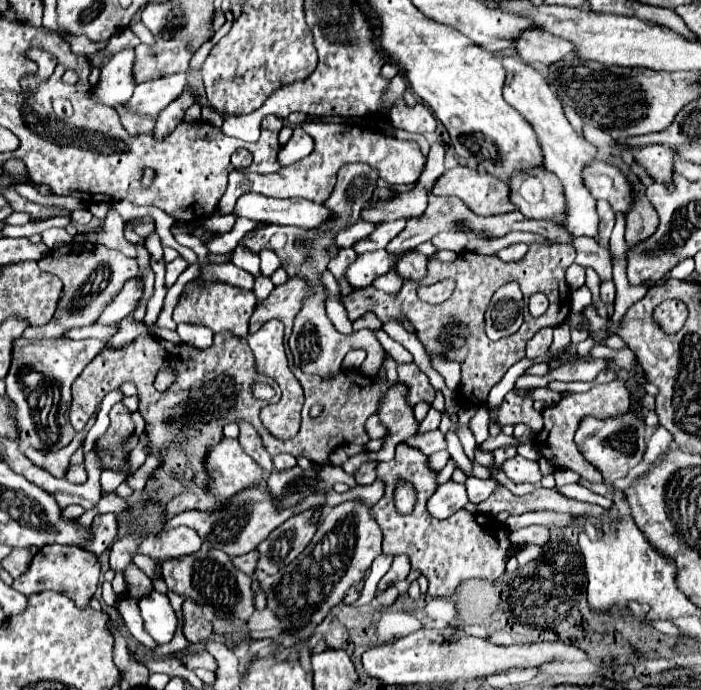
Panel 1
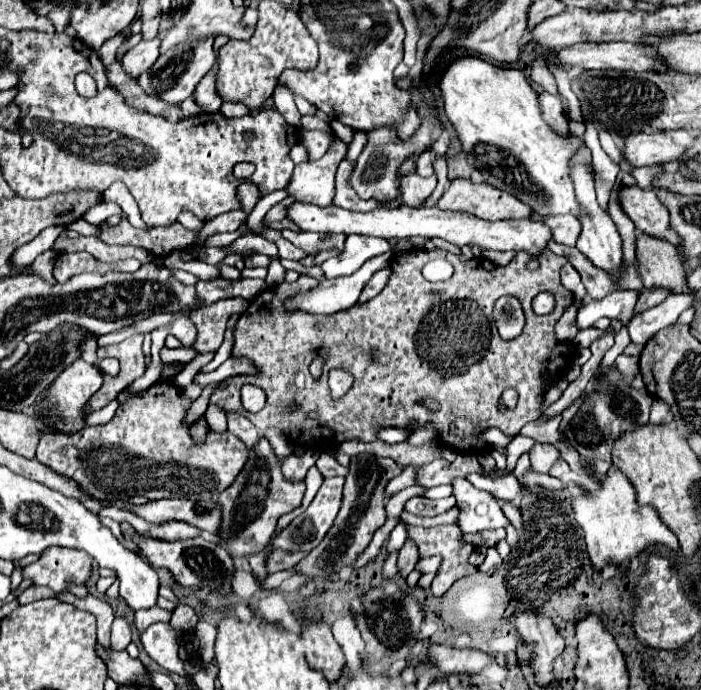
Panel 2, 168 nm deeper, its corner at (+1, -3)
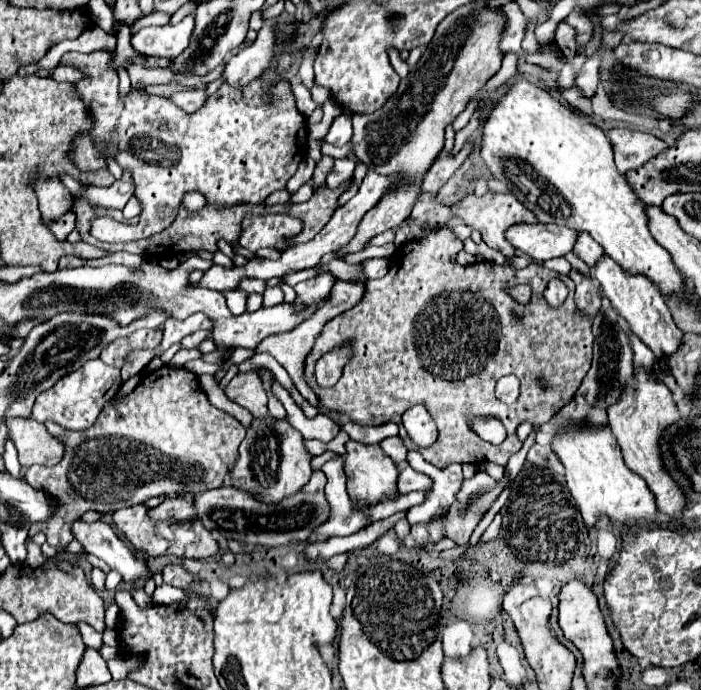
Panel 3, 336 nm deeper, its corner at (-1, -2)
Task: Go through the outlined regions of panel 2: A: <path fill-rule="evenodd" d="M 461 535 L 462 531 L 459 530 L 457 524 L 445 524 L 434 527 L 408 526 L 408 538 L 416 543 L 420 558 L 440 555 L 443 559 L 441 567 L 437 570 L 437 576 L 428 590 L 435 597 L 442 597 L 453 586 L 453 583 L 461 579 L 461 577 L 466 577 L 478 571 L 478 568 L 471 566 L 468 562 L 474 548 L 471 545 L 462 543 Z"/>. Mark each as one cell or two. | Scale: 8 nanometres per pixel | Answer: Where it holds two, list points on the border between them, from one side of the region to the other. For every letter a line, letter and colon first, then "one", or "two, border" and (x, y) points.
A: one

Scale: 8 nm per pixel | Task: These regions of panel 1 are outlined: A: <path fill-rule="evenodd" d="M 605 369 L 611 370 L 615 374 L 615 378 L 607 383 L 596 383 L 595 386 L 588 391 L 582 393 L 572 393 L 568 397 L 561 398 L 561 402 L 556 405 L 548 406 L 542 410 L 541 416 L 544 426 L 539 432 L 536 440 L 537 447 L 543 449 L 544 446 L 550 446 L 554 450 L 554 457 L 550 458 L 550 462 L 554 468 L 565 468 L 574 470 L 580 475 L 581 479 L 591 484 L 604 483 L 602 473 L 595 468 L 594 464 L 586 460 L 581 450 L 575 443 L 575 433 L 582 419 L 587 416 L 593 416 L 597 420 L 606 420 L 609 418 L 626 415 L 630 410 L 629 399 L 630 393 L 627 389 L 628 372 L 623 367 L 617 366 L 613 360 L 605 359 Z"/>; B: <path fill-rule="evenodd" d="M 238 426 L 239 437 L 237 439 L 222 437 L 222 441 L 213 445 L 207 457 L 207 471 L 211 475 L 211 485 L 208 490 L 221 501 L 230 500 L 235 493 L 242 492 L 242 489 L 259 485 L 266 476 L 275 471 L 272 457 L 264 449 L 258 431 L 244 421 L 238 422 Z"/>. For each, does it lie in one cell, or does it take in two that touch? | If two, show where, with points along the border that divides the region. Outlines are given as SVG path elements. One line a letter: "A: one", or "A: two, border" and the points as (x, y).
A: one
B: two, border (237, 439), (240, 446), (262, 470), (264, 477)

